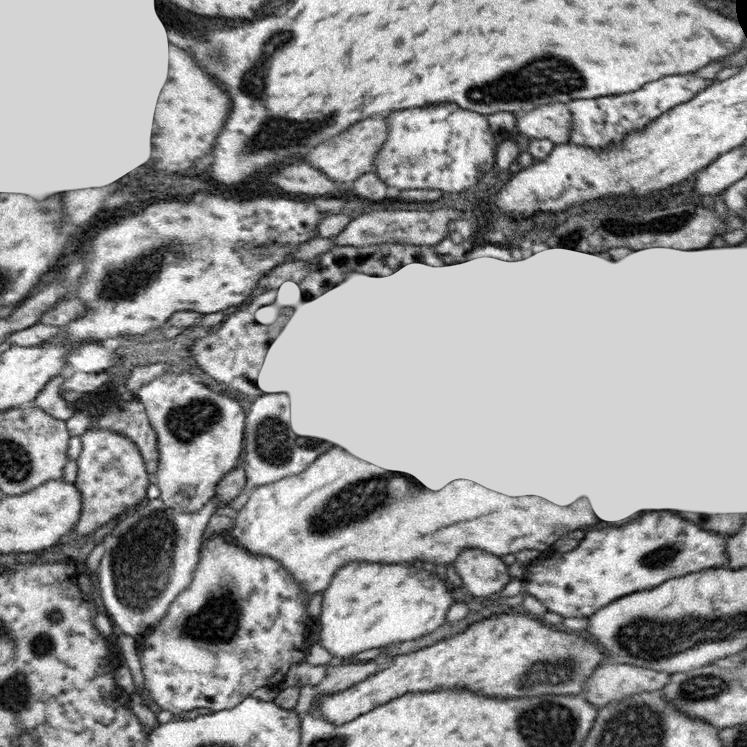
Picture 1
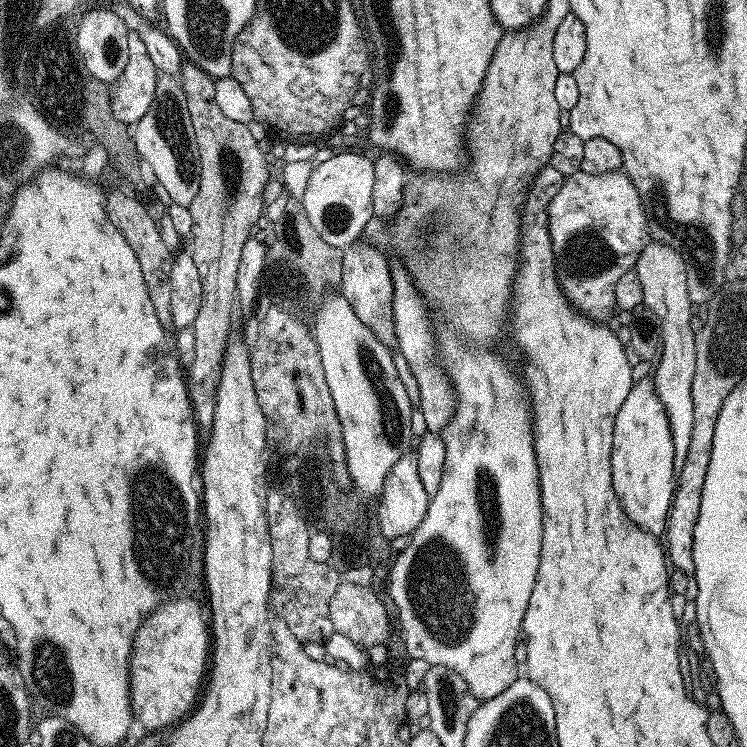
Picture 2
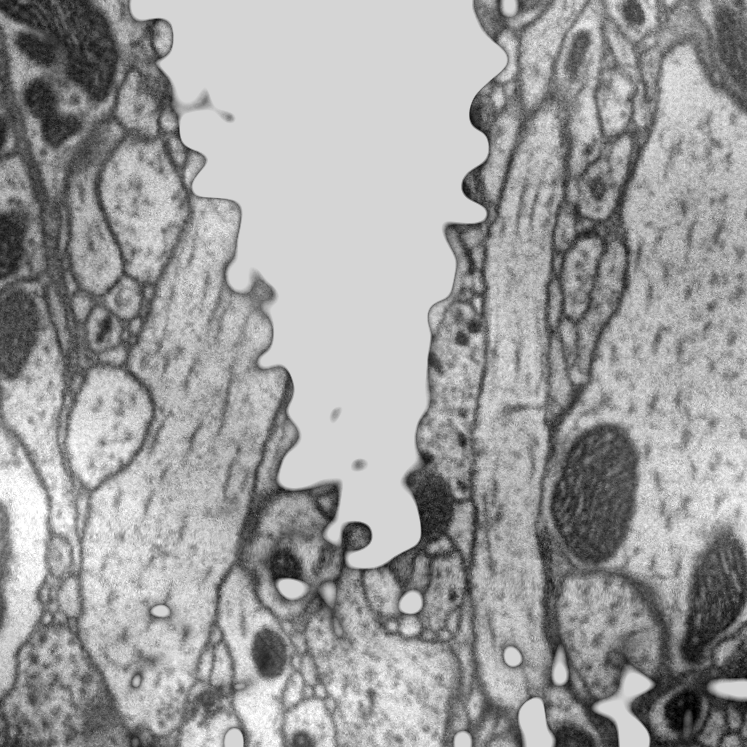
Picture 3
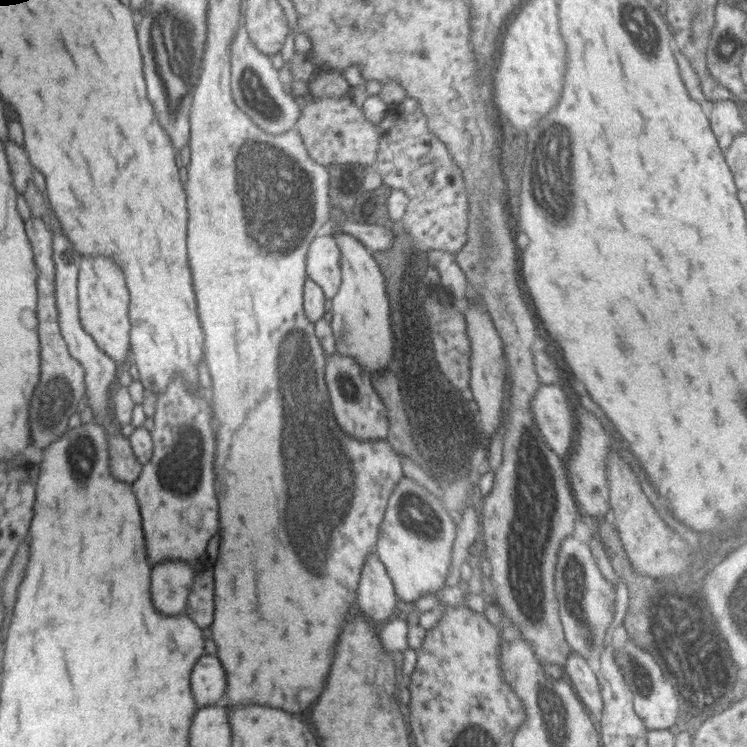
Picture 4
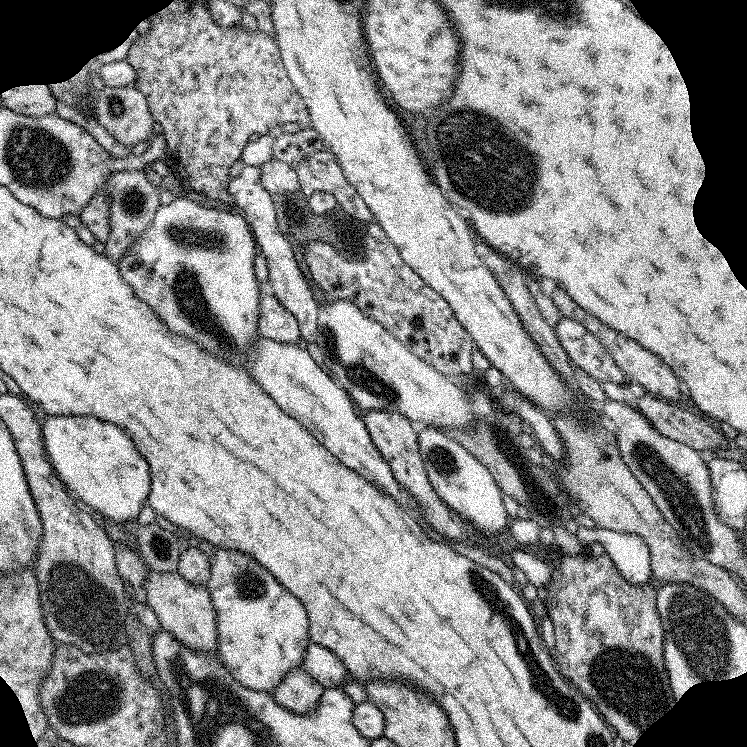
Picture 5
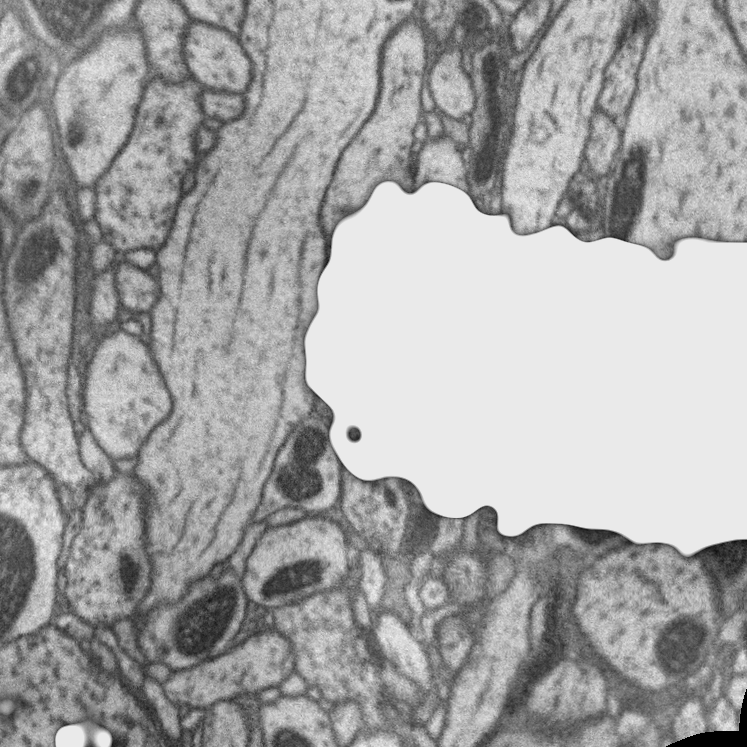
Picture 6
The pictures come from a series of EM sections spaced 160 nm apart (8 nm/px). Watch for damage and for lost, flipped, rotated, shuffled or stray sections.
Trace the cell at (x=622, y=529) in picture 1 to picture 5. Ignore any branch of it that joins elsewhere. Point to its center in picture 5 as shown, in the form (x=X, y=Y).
(x=263, y=634)

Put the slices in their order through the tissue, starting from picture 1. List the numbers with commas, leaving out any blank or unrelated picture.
1, 6, 3, 5, 2, 4

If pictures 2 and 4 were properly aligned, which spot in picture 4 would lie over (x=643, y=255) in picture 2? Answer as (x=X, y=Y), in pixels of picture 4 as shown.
(x=134, y=487)

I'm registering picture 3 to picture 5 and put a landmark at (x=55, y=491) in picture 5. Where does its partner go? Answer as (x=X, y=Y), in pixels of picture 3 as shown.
(x=50, y=441)

